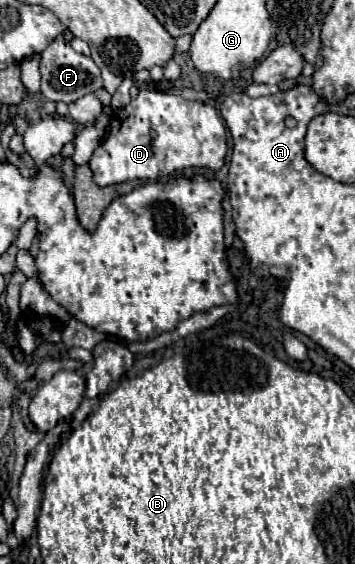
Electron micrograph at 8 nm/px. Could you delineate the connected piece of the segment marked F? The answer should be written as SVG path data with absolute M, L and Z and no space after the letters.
M58 35L44 51L40 61L40 73L42 73L42 95L50 101L64 101L72 103L88 93L94 93L102 87L102 77L98 65L92 61L92 57L76 53L70 43L64 39L64 35Z

